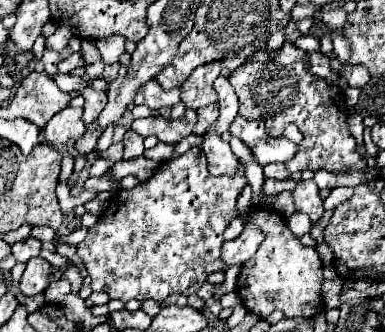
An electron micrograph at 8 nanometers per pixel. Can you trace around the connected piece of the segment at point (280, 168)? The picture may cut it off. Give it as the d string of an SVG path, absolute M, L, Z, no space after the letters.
M270 163L263 167L263 174L265 178L273 178L277 180L286 180L292 177L294 180L301 179L301 172L291 173L287 170L283 163Z

